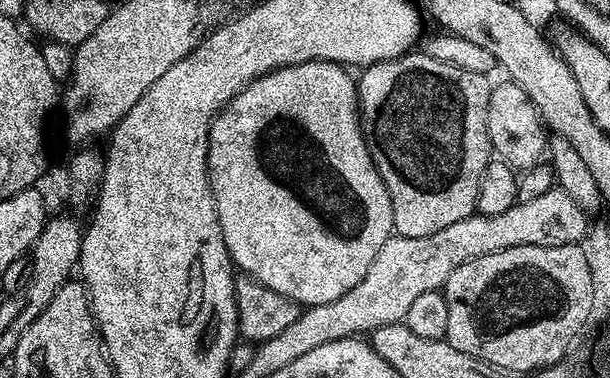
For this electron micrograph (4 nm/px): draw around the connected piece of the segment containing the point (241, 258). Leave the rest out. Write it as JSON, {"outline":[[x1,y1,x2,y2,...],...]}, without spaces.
{"outline":[[305,62,285,66,252,79,231,102,223,106,222,111,210,124,206,163,220,232,230,253,230,261,243,275,255,278,262,286,272,288,272,292,280,292,280,296,297,302,302,308,340,300,340,296,344,296,348,288,356,288,356,284,364,280,372,260,376,260,376,252,380,252,380,248,384,248,386,241,394,234,392,200,388,196,384,180,380,180,380,172,376,172,376,164,366,147,362,125,358,119,358,88,352,74,350,78,350,74,349,69,343,68,337,62]]}

